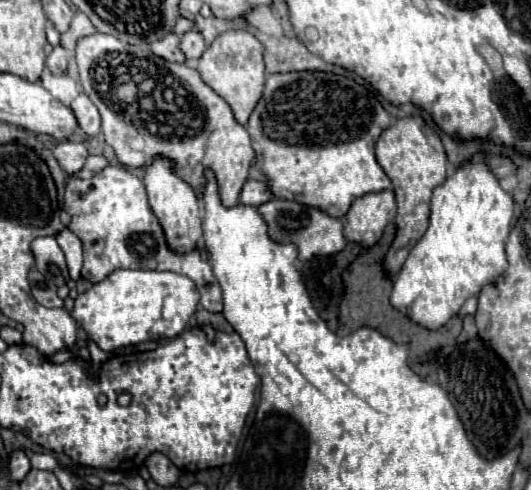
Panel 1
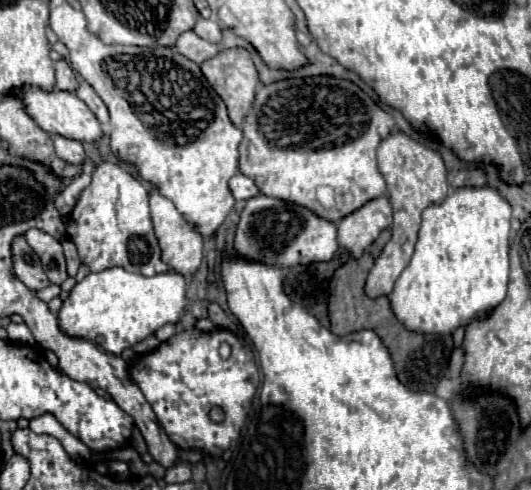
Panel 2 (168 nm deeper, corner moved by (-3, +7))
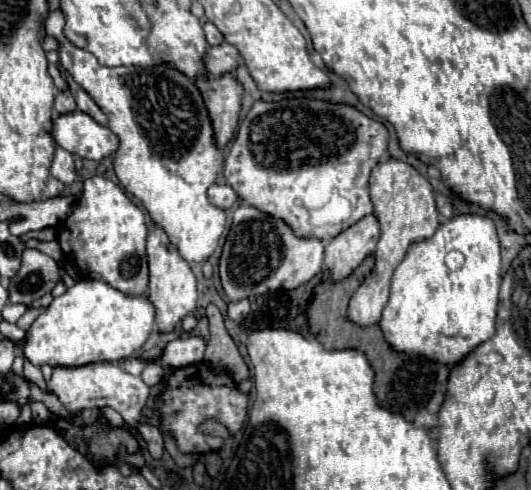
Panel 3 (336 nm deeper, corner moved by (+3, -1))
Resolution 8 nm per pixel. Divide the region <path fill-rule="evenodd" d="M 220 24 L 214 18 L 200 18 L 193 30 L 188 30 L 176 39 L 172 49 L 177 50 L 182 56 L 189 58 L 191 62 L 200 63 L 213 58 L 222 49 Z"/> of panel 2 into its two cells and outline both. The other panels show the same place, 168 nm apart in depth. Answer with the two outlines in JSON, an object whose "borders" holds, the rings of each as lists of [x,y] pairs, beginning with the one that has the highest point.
{"borders":[[[[200,18],[197,20],[193,32],[196,33],[197,36],[200,36],[200,38],[206,39],[206,42],[216,45],[222,44],[222,30],[220,30],[220,24],[218,24],[214,18],[208,18],[208,20]]],[[[188,30],[176,39],[176,43],[172,45],[172,49],[177,50],[182,56],[189,58],[191,62],[200,63],[213,58],[219,54],[222,49],[222,44],[216,45],[214,43],[206,42],[206,39],[197,36],[193,30]]]]}

